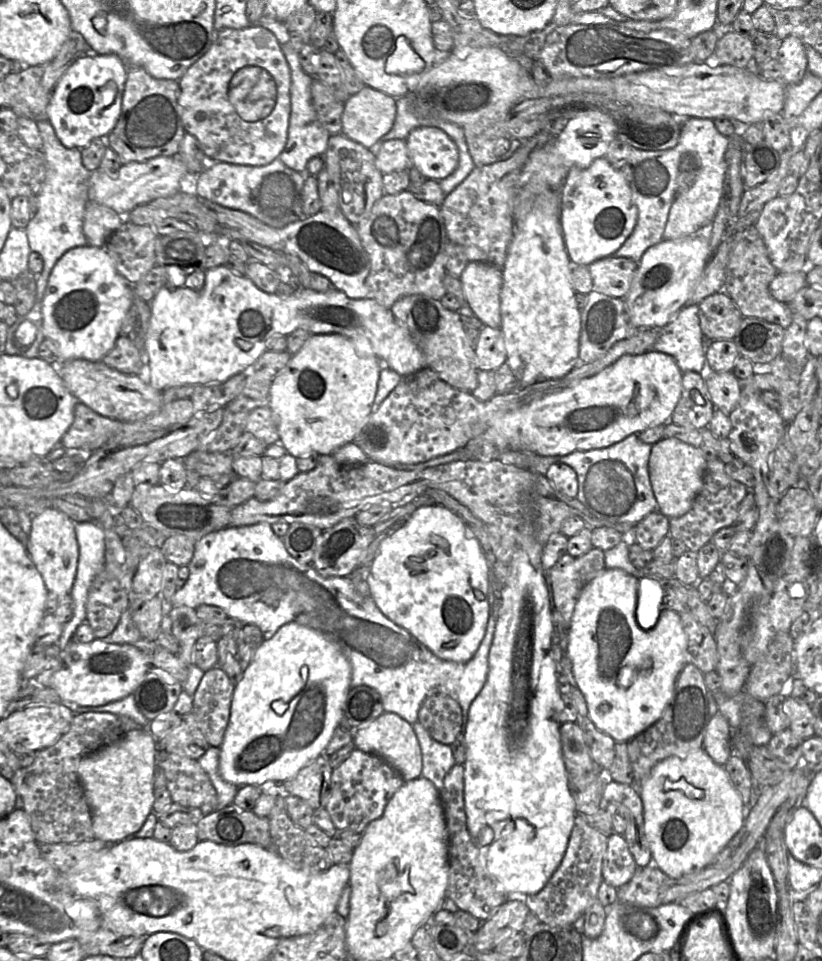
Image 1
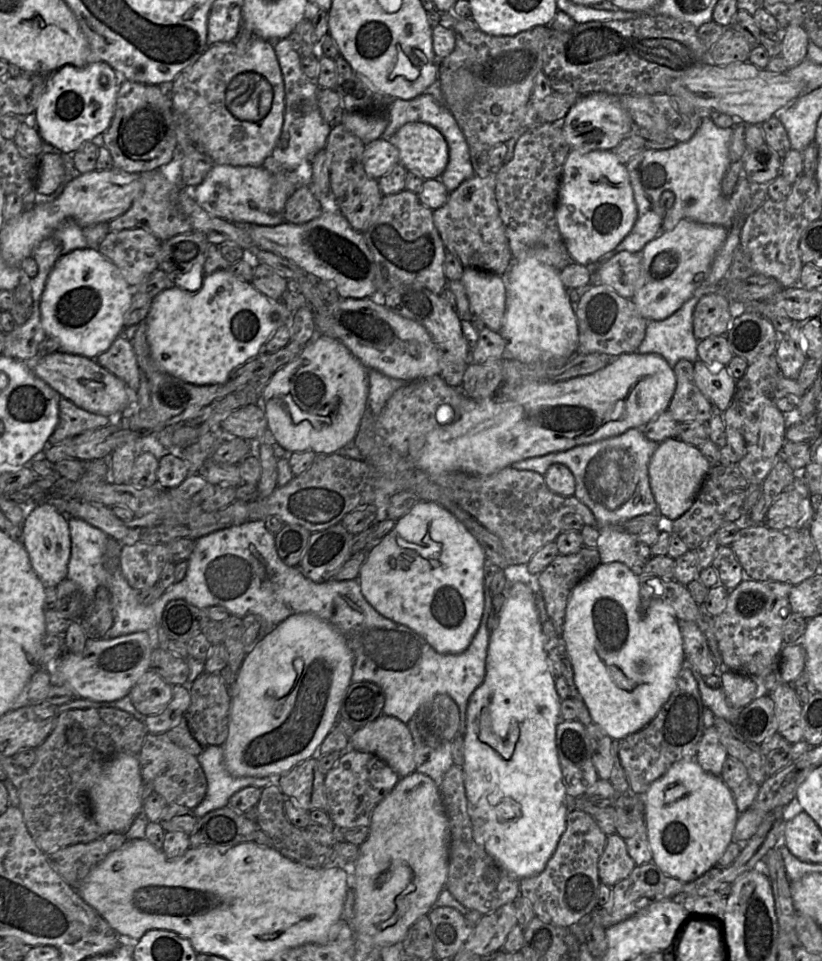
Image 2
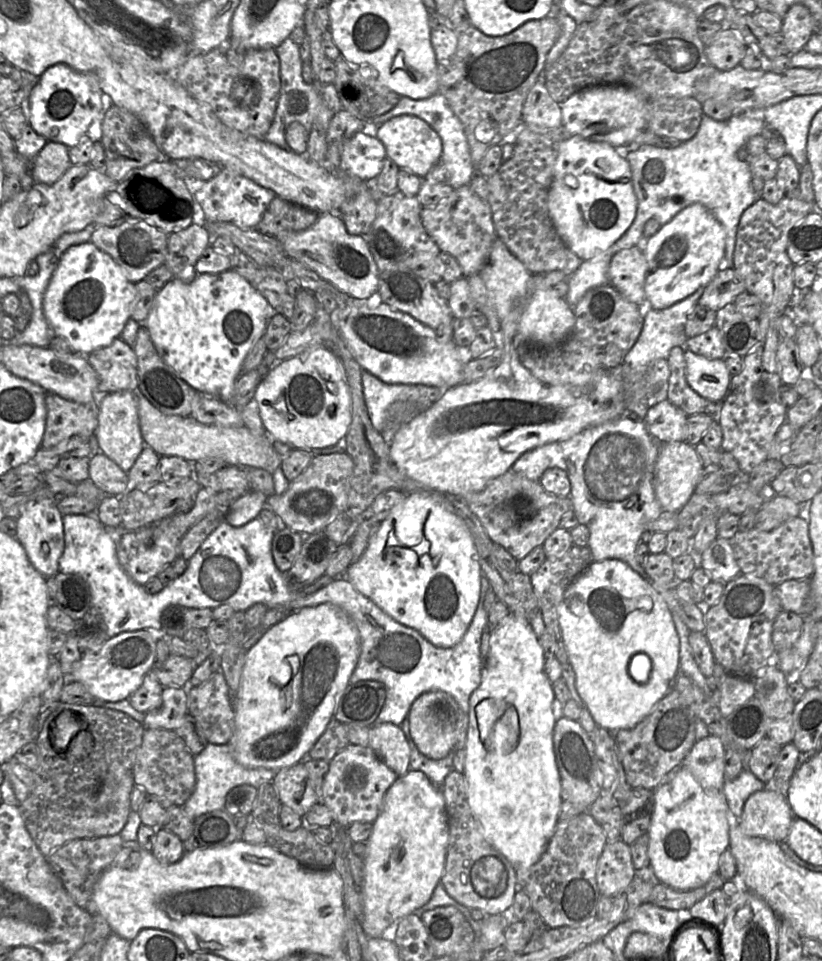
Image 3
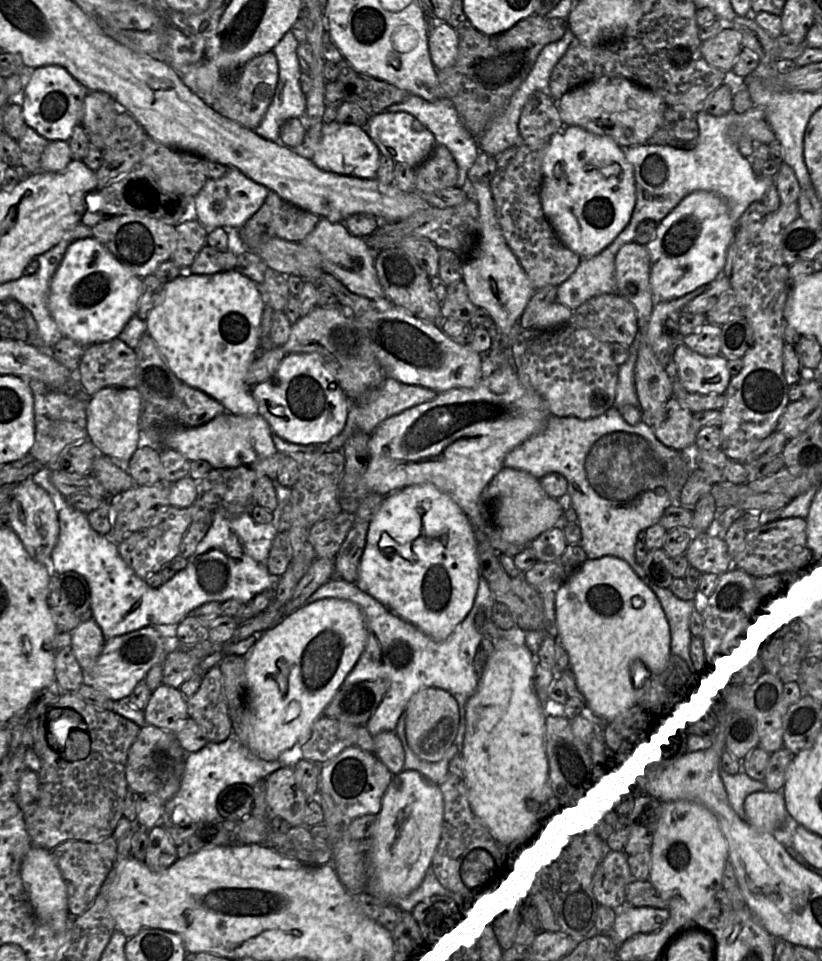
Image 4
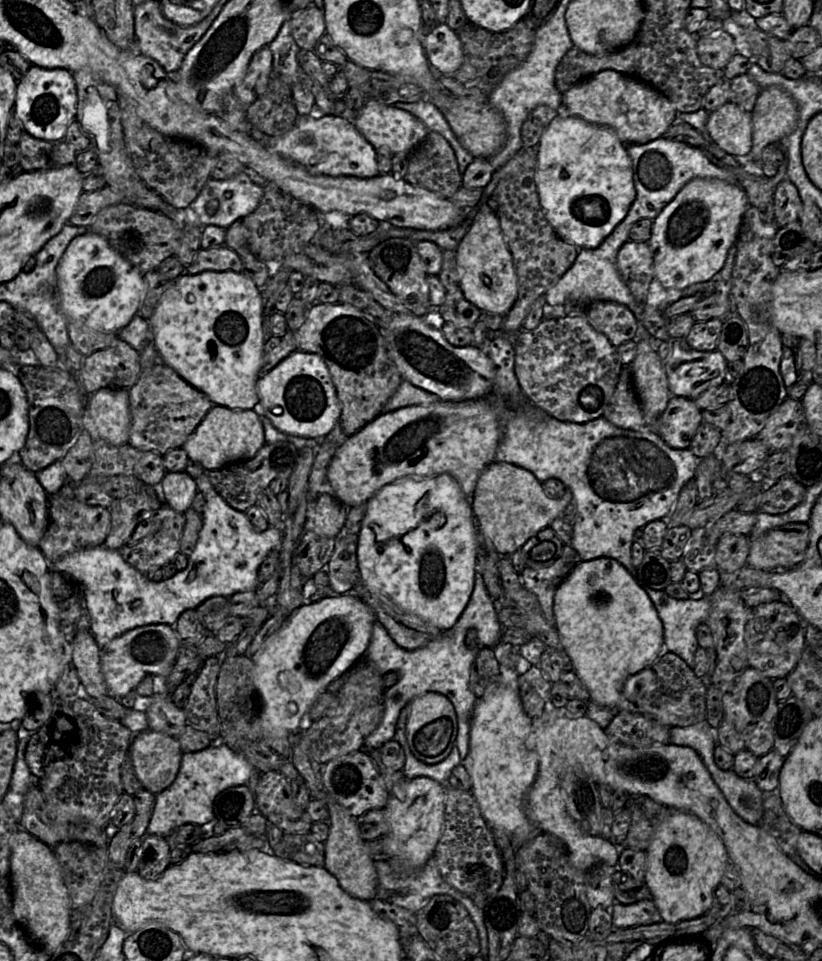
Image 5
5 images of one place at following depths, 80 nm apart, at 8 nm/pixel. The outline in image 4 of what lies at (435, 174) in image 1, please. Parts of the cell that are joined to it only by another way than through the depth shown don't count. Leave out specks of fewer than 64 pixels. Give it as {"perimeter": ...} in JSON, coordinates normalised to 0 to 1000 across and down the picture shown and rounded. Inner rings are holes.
{"perimeter":[[[464,117],[449,122],[445,137],[459,151],[462,159],[474,163],[481,170],[501,175],[510,173],[532,151],[527,138],[502,120],[494,117]]]}

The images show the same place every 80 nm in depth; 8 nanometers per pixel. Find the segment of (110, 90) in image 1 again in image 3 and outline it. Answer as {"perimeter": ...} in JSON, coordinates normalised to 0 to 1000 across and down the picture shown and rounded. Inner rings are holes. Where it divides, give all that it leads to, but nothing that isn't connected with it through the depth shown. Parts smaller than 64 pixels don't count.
{"perimeter":[[[79,67],[58,71],[36,97],[34,129],[58,148],[71,148],[83,154],[91,152],[117,124],[125,124],[127,96],[114,75],[97,76]]]}

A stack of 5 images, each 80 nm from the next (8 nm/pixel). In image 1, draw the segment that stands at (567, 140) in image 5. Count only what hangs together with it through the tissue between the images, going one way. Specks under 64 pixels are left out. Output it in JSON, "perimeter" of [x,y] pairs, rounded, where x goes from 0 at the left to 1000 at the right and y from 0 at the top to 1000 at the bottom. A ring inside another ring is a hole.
{"perimeter":[[[737,164],[723,166],[715,175],[697,174],[692,178],[682,197],[681,232],[689,260],[698,276],[717,277],[748,263],[769,243],[775,228],[776,217],[758,180],[746,175]]]}

